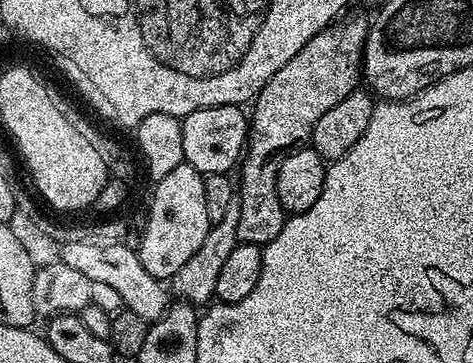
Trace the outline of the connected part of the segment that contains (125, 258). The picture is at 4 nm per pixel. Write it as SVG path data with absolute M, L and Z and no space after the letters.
M69 240L58 254L59 261L65 262L68 267L75 268L77 272L82 272L91 282L107 284L109 288L118 288L118 296L122 296L124 301L123 309L142 316L142 320L154 323L166 311L170 305L170 290L161 279L150 276L146 268L142 268L142 260L135 249L132 250L128 244L119 242L118 244L86 244Z

